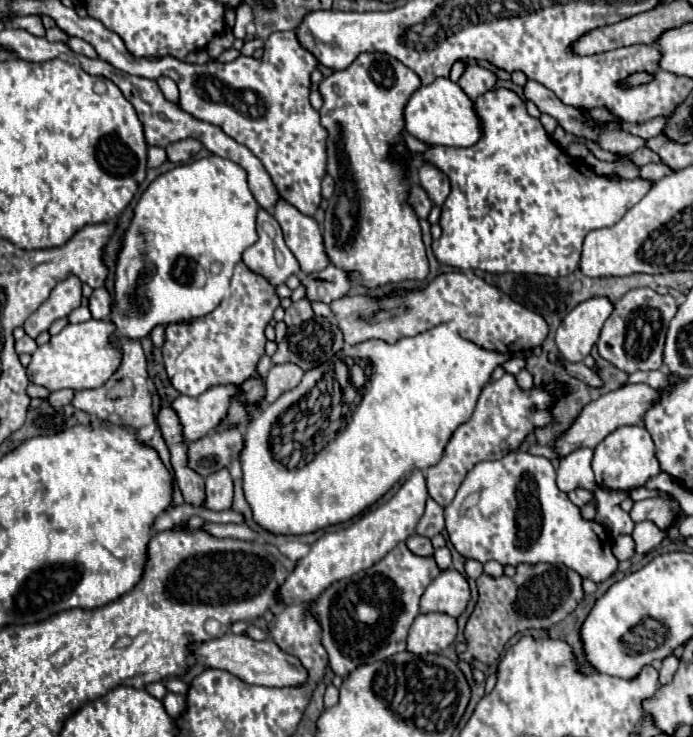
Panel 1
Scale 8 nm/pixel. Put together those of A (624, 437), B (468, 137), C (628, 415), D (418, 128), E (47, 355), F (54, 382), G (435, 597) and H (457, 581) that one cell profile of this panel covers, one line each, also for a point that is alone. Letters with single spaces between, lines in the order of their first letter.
A
B D
C
E F
G H

